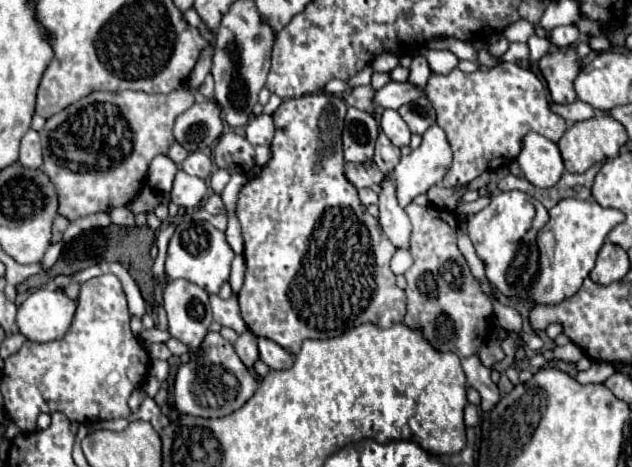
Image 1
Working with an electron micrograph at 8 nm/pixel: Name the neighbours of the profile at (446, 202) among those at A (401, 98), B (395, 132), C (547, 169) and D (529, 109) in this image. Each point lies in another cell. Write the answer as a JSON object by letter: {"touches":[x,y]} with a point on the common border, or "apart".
{"A":"apart","B":"apart","C":"apart","D":{"touches":[451,187]}}

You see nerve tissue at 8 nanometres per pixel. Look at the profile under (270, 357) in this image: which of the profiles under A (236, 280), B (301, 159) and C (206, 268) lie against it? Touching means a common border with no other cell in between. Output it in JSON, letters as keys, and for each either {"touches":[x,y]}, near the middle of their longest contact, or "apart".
{"A":"apart","B":{"touches":[277,344]},"C":"apart"}

